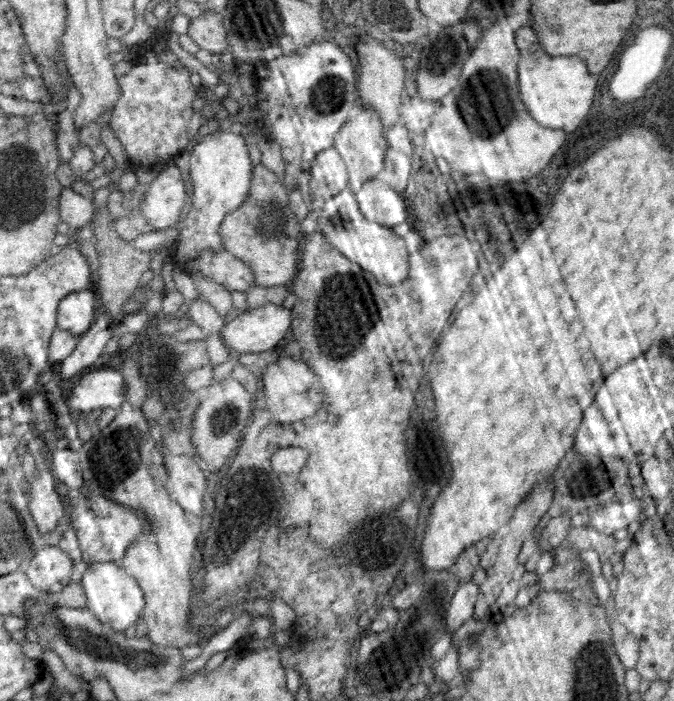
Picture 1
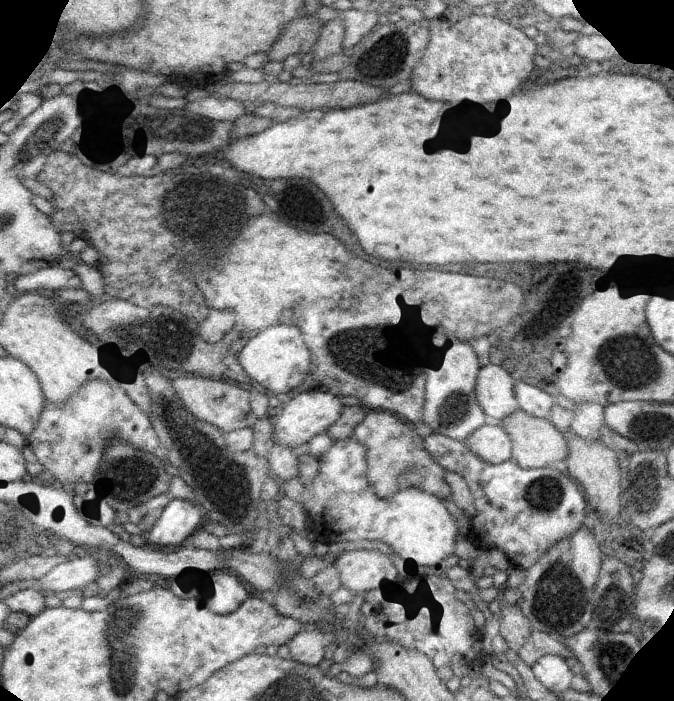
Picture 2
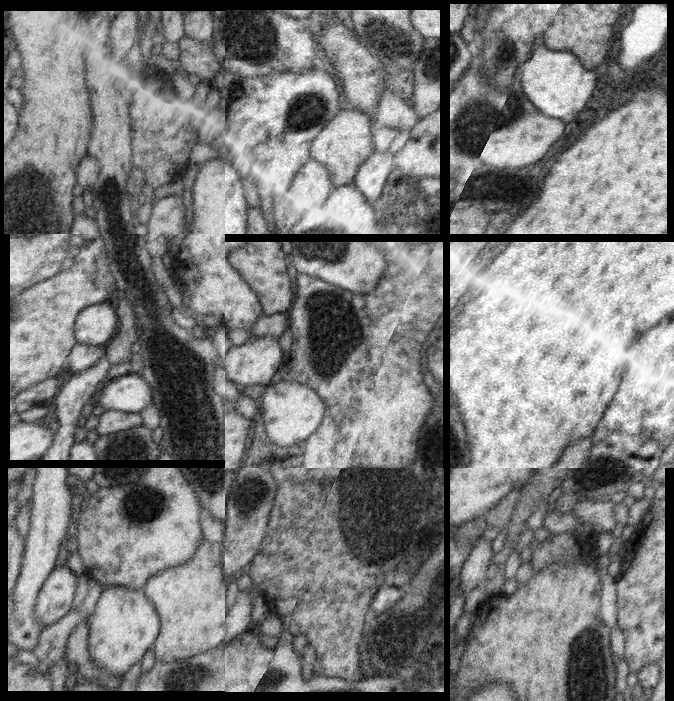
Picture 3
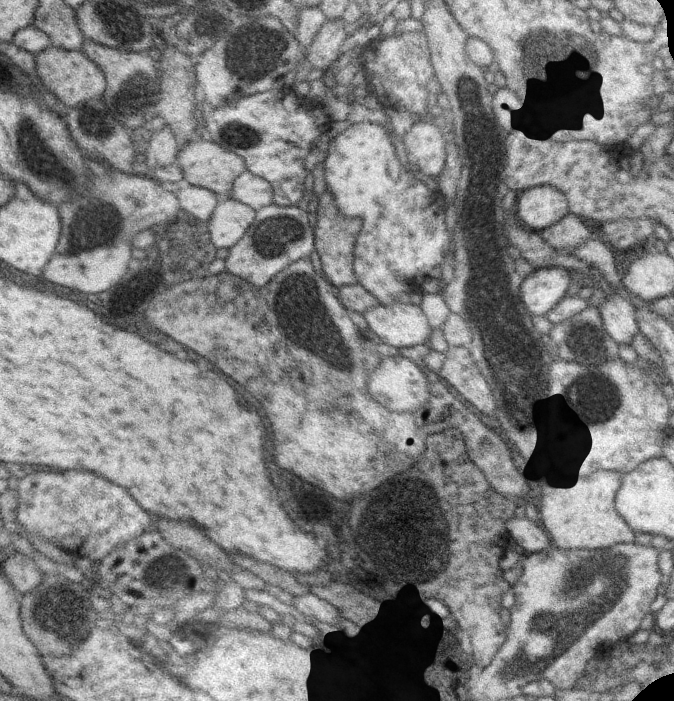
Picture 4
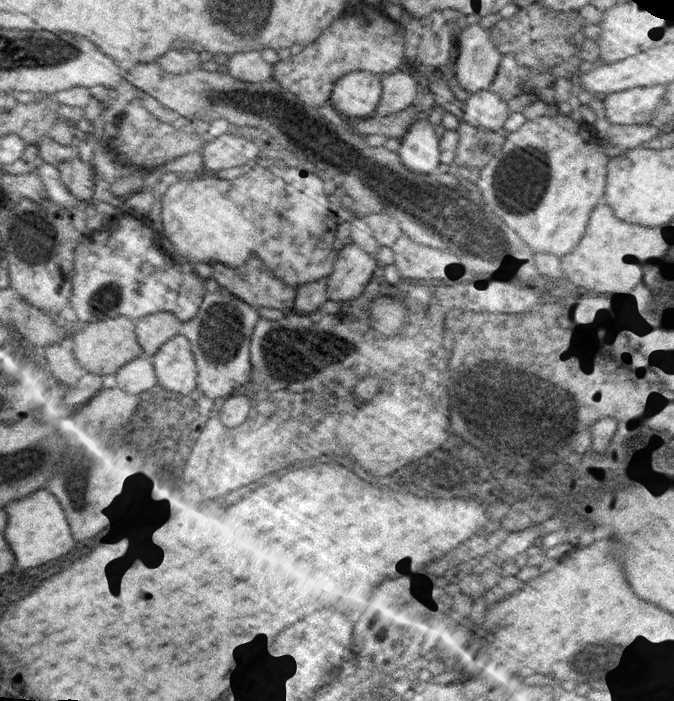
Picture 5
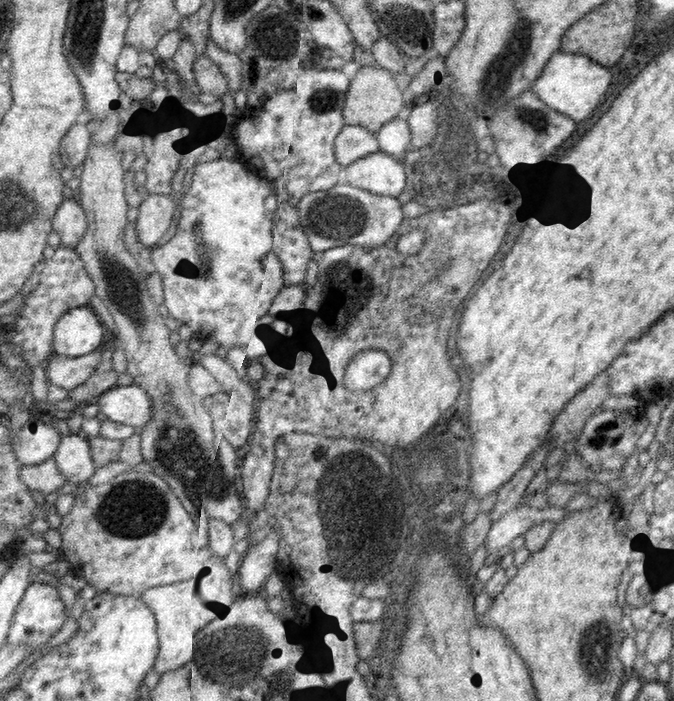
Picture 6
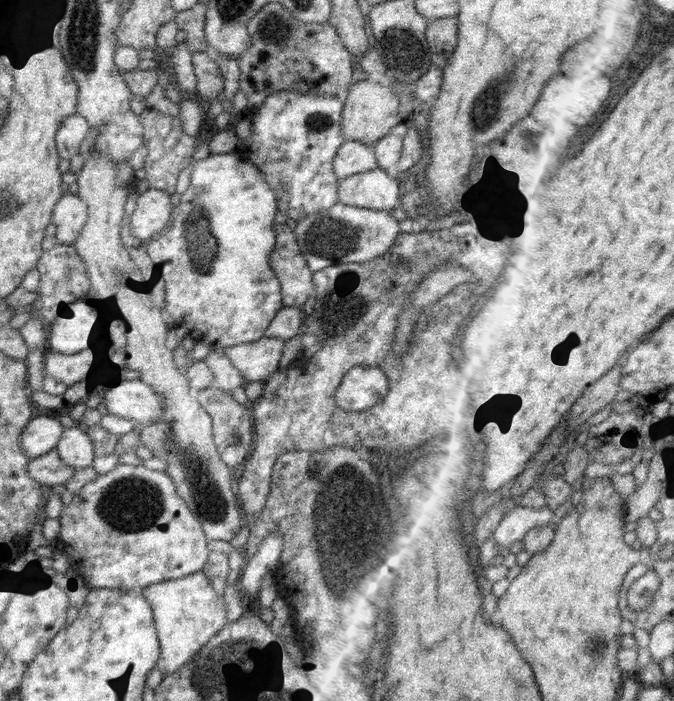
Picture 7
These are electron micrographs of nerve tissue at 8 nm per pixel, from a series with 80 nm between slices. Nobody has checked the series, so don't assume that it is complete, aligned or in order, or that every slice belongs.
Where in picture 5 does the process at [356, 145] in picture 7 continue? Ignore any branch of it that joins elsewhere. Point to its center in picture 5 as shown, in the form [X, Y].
[153, 331]

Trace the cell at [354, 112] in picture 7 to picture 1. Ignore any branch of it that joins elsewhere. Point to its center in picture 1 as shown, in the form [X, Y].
[362, 140]

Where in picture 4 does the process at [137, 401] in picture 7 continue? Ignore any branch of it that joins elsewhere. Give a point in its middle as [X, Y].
[542, 290]

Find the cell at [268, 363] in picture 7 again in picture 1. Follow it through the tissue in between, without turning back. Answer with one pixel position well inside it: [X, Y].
[254, 331]

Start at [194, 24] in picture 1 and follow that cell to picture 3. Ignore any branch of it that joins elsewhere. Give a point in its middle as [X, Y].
[197, 58]

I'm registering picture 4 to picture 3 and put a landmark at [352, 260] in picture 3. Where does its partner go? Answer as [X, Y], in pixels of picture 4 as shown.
[254, 255]

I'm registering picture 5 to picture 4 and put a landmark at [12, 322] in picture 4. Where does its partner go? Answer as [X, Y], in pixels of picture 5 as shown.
[98, 600]

